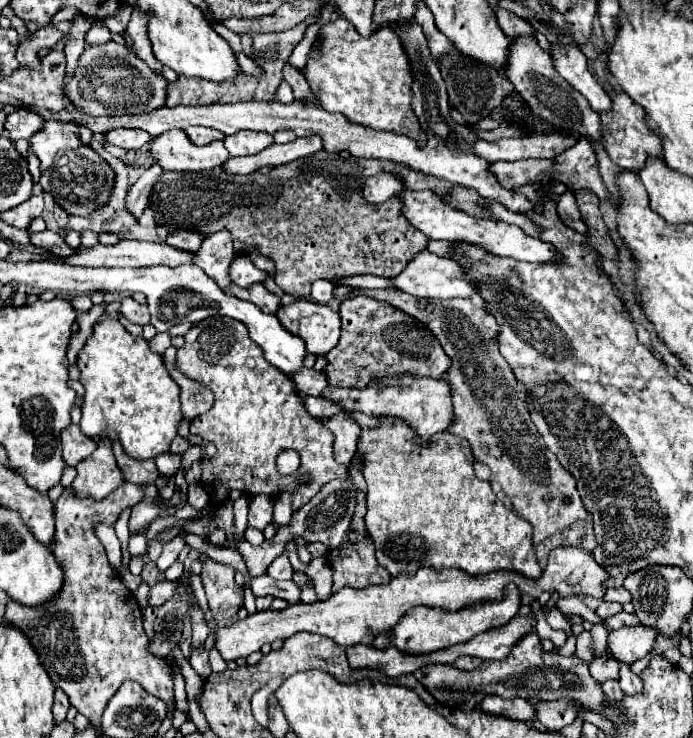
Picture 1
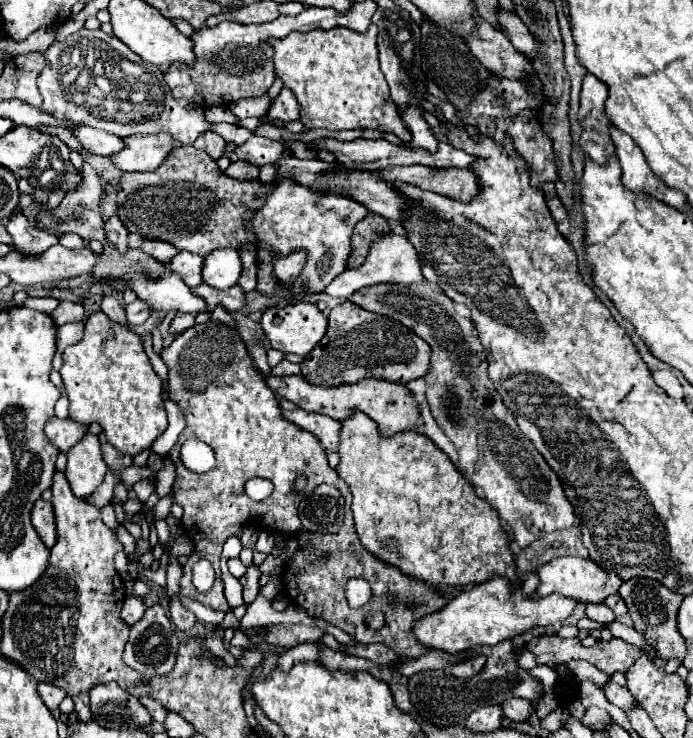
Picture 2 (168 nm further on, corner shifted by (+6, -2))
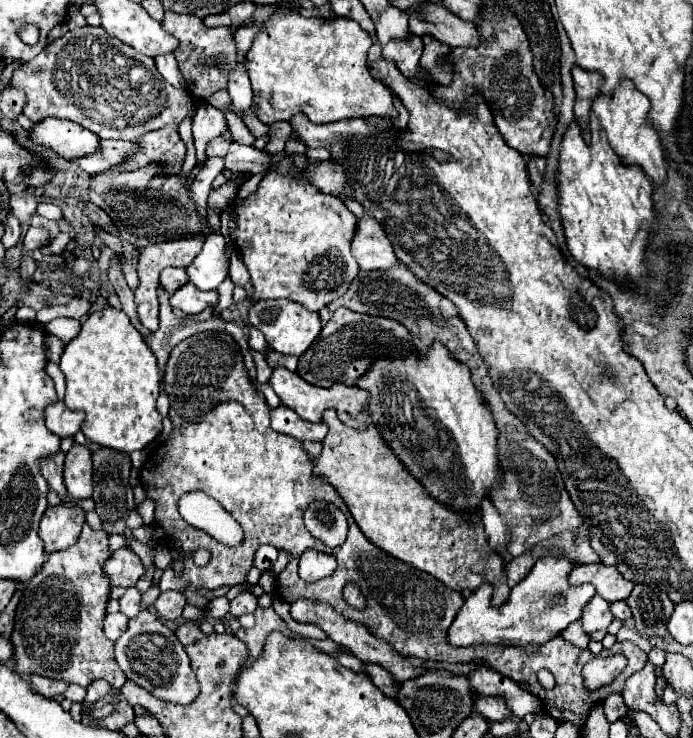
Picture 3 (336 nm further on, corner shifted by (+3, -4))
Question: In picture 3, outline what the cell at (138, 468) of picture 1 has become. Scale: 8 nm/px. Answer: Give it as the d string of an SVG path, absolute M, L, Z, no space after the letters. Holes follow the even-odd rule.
M63 504L47 508L41 518L39 538L43 540L45 552L57 552L73 546L85 524L85 512L81 508L67 508Z

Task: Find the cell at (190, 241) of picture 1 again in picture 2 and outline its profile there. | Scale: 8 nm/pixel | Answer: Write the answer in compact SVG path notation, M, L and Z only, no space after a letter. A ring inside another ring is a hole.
M144 240L142 242L142 250L152 254L154 258L158 258L164 264L170 264L170 260L178 254L176 246L168 244L168 242L160 242L160 240Z

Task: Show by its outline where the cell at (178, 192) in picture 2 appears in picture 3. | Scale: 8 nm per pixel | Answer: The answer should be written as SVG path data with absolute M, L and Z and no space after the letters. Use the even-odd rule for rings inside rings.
M155 166L139 168L133 172L99 172L91 178L87 190L87 200L105 210L115 222L119 236L135 248L191 236L199 230L209 234L209 222L201 222L199 214L195 212L195 204L191 204L189 198L189 186L183 186L183 178L179 178L177 174L169 178L159 176L159 172L155 172Z

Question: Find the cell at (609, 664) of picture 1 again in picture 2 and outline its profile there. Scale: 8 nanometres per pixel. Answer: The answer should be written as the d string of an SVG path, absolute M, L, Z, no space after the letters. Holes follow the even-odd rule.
M608 680L608 682L604 684L604 694L608 696L608 700L610 700L612 704L616 704L616 706L622 708L622 710L628 710L628 708L634 704L634 696L632 696L626 688L618 686L618 684L612 682L612 680Z

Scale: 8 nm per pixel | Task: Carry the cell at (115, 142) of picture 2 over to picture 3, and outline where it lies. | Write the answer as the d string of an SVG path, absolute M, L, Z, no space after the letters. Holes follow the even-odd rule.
M45 118L37 122L29 130L29 138L67 160L83 158L99 148L99 138L93 132L87 132L79 124L67 122L65 118Z

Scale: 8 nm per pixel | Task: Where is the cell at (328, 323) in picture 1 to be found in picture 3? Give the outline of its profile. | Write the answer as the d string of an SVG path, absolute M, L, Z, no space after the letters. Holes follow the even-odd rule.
M285 298L253 302L249 308L249 324L265 334L269 348L283 354L293 354L293 356L301 356L321 332L321 320L317 312L311 312L303 304L297 304Z

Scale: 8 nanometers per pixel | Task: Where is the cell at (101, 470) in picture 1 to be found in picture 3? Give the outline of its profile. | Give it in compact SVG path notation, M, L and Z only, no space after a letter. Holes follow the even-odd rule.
M73 444L73 448L65 454L63 482L67 494L71 494L73 498L91 498L93 464L91 464L91 452L85 446Z

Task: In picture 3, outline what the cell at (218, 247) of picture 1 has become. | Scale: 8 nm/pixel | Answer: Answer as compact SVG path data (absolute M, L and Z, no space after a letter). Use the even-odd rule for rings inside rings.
M165 268L159 276L159 286L173 294L187 282L187 272L183 268Z

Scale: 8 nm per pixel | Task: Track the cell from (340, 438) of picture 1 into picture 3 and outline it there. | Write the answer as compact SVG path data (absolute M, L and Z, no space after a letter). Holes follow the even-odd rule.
M279 406L271 410L271 428L275 428L275 432L293 436L297 440L311 440L311 442L321 442L323 436L327 434L327 426L323 426L321 422L313 424L313 422L301 420L287 406Z

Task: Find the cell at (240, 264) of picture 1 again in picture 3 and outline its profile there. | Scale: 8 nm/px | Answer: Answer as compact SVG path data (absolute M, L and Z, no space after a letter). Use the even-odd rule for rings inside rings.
M209 234L203 252L187 266L187 276L199 290L215 290L227 276L227 270L225 238L221 234Z

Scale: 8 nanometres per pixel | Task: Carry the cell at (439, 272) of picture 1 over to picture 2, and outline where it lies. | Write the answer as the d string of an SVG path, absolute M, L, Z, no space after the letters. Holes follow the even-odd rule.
M384 236L378 238L372 244L372 250L368 252L368 260L364 262L364 266L356 268L356 270L344 270L342 274L338 274L328 286L326 286L326 294L330 296L340 296L340 298L348 298L350 294L366 288L366 286L376 286L376 284L420 284L424 282L422 276L422 260L420 254L416 252L416 248L408 242L408 238L404 236Z

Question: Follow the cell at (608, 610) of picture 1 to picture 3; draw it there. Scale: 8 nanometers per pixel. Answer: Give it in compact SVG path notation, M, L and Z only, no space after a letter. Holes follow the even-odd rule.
M595 596L591 604L583 610L583 616L581 616L581 624L587 632L607 628L611 622L613 622L613 614L609 610L609 602L603 600L601 596Z

